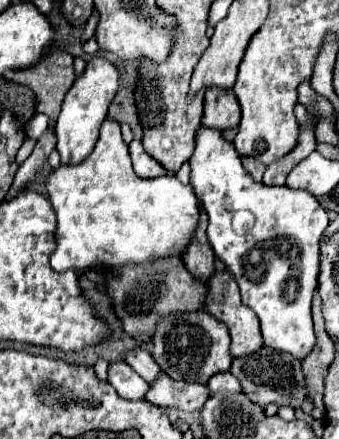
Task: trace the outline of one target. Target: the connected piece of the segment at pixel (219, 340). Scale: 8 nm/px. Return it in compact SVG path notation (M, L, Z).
M205 310L197 312L175 312L161 316L157 328L151 336L151 356L159 368L175 380L207 384L207 380L217 372L227 372L231 368L229 354L229 330L223 322L211 318Z

